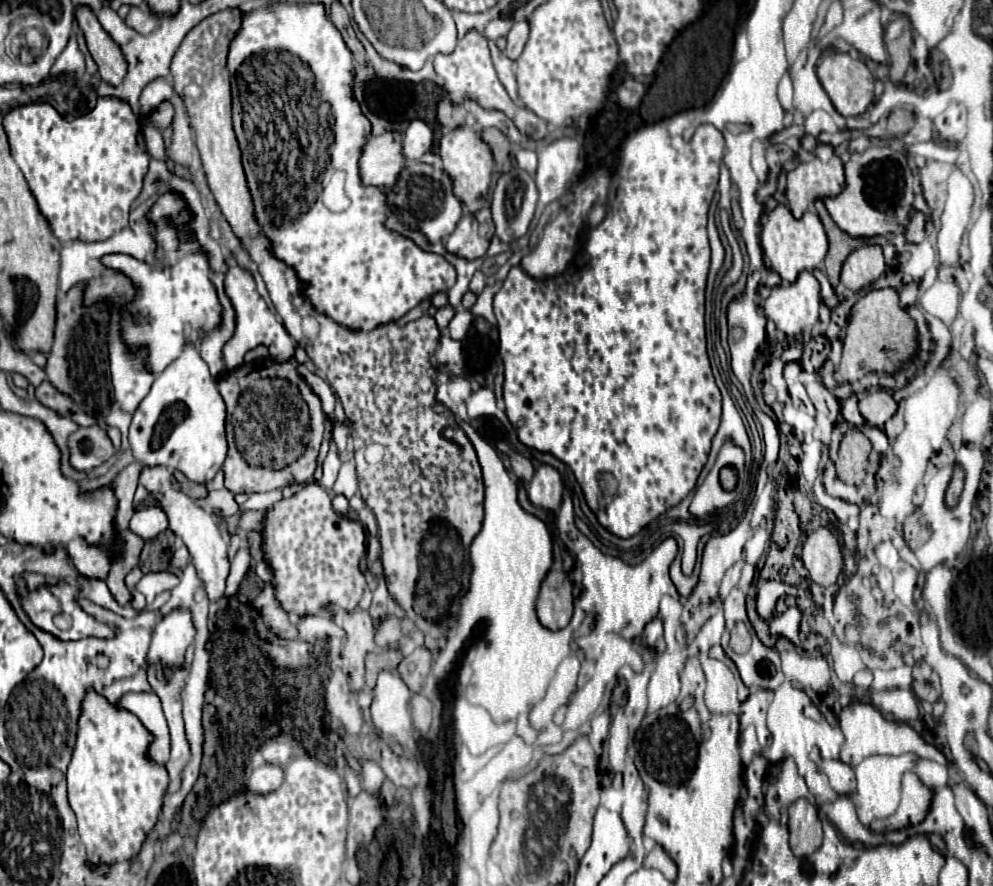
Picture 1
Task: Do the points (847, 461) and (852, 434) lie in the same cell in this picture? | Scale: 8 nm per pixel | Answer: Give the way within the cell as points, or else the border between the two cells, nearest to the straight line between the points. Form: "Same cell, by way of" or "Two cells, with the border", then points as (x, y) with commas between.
Same cell, by way of (848, 448)

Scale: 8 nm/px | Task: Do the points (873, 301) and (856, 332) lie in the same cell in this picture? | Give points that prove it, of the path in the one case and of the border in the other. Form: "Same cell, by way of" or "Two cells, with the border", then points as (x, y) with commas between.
Same cell, by way of (860, 316)

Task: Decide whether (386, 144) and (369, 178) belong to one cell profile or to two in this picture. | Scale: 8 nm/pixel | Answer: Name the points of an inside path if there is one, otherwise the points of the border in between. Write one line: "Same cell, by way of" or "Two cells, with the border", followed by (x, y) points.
Same cell, by way of (376, 161)

